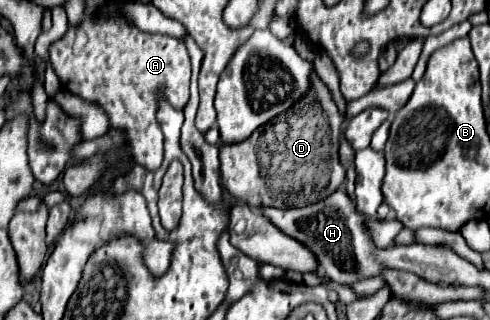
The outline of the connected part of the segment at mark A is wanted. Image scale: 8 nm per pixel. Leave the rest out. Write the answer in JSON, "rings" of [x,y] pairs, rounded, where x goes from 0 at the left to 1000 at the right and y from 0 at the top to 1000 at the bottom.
{"rings":[[[171,66],[159,91],[180,116],[171,153],[151,166],[155,84],[143,84],[122,128],[106,134],[106,209],[139,291],[159,297],[216,347],[220,403],[245,403],[257,416],[253,459],[261,484],[224,497],[220,472],[204,472],[176,503],[139,522],[127,566],[135,603],[151,616],[171,609],[184,584],[192,584],[245,497],[290,516],[302,534],[318,534],[335,478],[335,422],[318,378],[322,278],[335,272],[335,297],[363,347],[371,347],[388,309],[388,178],[380,147],[371,147],[371,134],[359,122],[290,103],[278,84],[265,84],[257,66]]]}

